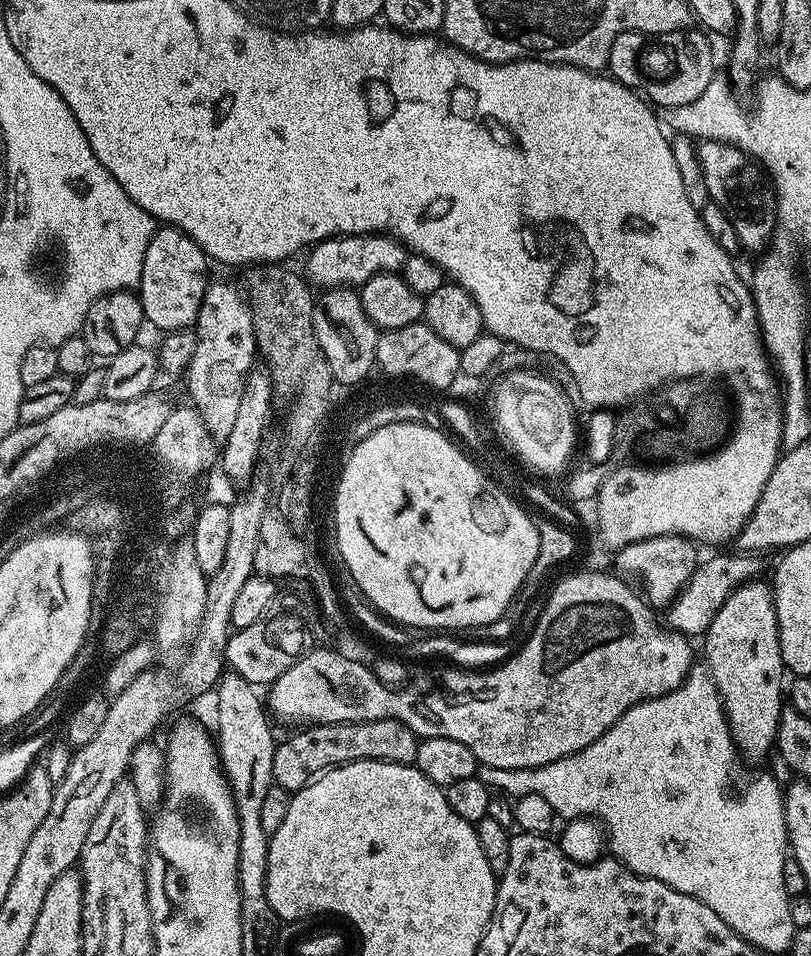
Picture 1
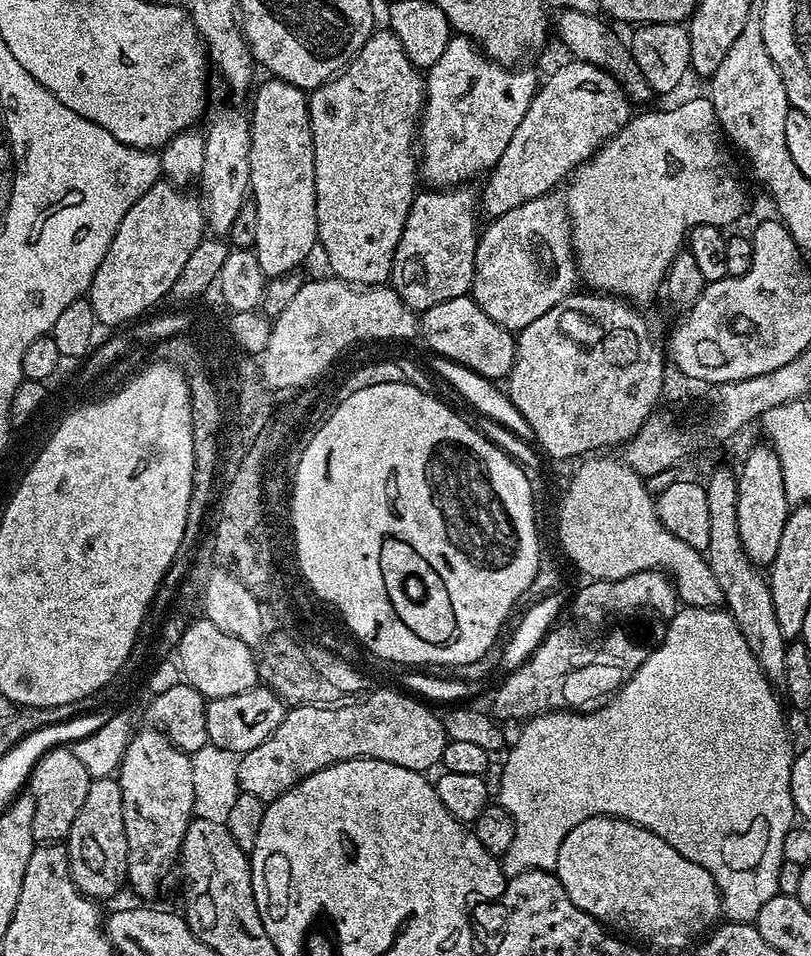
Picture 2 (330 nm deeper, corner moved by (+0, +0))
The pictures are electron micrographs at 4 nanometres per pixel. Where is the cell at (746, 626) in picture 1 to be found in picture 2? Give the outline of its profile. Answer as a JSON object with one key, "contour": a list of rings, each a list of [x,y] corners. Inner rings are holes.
{"contour":[[[767,443],[750,449],[744,465],[738,468],[736,485],[738,486],[738,534],[742,538],[742,546],[757,566],[770,566],[774,562],[774,554],[778,554],[782,530],[786,530],[786,518],[790,511],[786,498],[786,482],[782,482],[782,462],[778,462],[776,451]]]}

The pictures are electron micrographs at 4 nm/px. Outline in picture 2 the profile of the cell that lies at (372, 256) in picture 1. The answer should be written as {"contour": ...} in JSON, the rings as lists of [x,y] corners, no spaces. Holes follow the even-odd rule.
{"contour":[[[453,35],[446,46],[442,58],[427,69],[424,82],[424,111],[420,114],[418,129],[418,176],[429,189],[454,188],[467,185],[475,176],[483,177],[492,171],[493,166],[502,158],[514,130],[518,130],[530,102],[536,96],[538,79],[530,69],[521,72],[512,66],[500,64],[497,60],[484,55],[467,36]]]}

